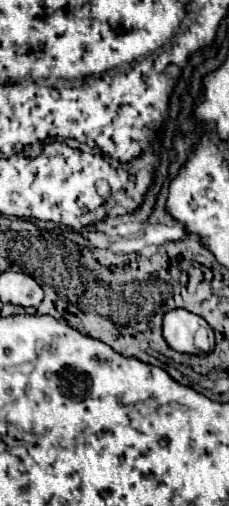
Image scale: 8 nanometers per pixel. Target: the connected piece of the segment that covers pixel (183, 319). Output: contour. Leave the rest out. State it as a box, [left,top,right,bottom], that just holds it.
[163,309,209,355]

